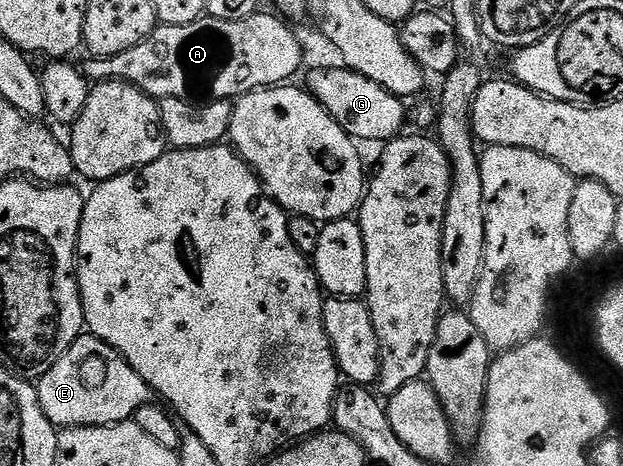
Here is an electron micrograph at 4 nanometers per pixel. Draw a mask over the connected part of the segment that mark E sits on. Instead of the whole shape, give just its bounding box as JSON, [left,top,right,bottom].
[37,334,153,428]

